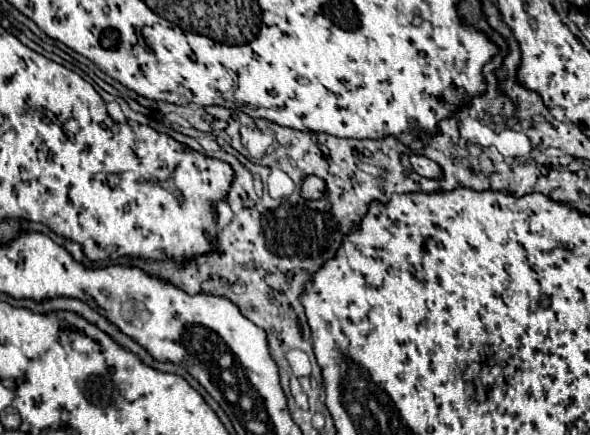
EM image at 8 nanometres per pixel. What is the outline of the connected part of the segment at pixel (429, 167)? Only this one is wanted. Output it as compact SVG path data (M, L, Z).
M410 153L408 159L410 159L410 167L418 175L422 175L422 177L440 177L440 167L432 159L428 159L424 155L416 155L416 153Z

